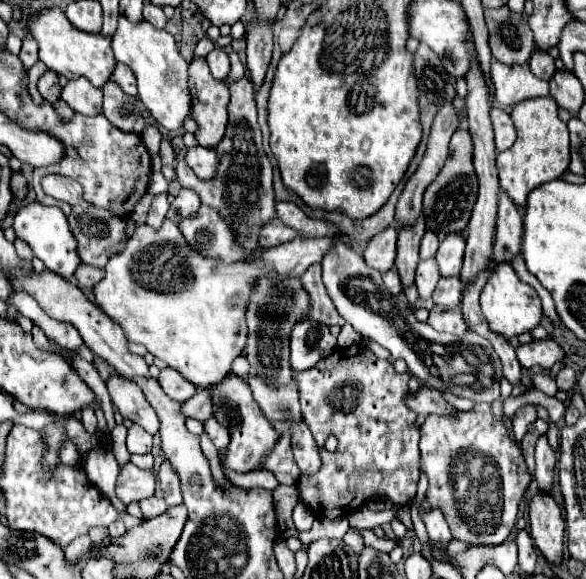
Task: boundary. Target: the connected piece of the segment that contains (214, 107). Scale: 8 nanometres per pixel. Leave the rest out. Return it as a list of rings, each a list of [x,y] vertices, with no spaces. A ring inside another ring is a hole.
[[[194,59],[190,63],[188,85],[192,95],[190,115],[198,125],[194,137],[198,145],[214,149],[224,137],[224,129],[228,123],[226,107],[230,101],[230,93],[222,81],[212,79],[204,59]]]

